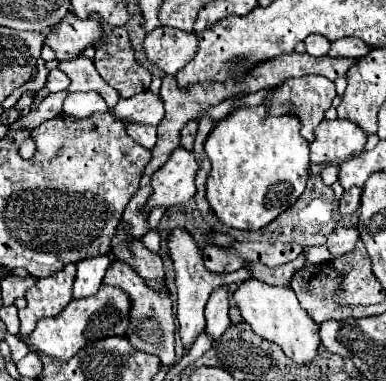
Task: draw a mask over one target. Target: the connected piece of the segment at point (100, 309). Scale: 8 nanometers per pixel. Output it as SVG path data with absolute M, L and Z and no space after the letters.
M103 284L97 294L89 296L89 298L73 300L59 316L41 318L29 336L29 344L51 358L59 358L59 360L67 362L71 356L75 356L83 346L87 346L91 342L91 334L93 334L93 340L125 334L127 326L129 326L129 312L131 312L129 294L125 294L125 290L121 290L117 286Z

